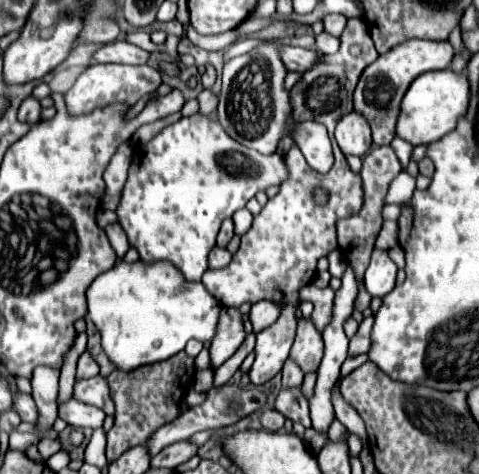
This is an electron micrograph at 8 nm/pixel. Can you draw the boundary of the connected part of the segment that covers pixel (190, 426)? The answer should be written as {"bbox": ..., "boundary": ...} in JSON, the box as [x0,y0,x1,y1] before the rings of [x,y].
{"bbox":[144,385,266,457],"boundary":[[[224,385],[220,389],[210,389],[208,391],[208,397],[206,401],[200,405],[200,407],[190,407],[188,411],[180,413],[172,423],[166,423],[164,427],[160,427],[152,439],[148,439],[148,443],[144,443],[148,447],[148,453],[150,457],[154,457],[156,453],[160,453],[164,447],[176,443],[176,441],[186,441],[190,439],[194,433],[198,431],[206,431],[206,429],[220,429],[220,427],[226,427],[226,425],[232,425],[236,421],[240,421],[242,417],[250,415],[252,411],[258,411],[260,407],[264,407],[266,403],[266,395],[262,391],[256,391],[256,389],[240,389],[238,385]]]}

